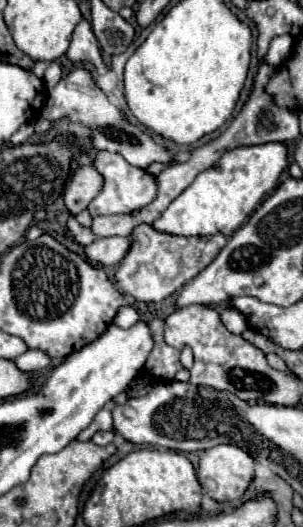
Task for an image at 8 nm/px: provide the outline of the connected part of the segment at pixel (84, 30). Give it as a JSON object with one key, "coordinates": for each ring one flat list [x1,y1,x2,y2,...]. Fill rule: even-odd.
{"coordinates":[[82,18,78,22,78,26,74,28,70,48,68,48,66,56,72,62,90,62,90,64,94,64,98,68,98,72,106,70,106,66,102,62,102,56,100,56,98,40,96,40,94,30,92,30,92,24,86,18]]}

